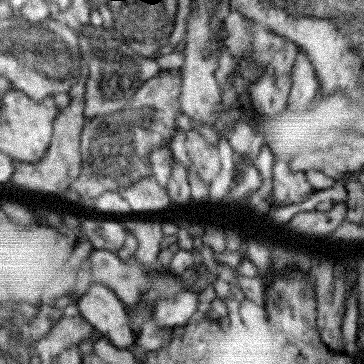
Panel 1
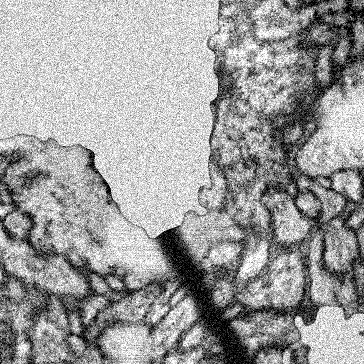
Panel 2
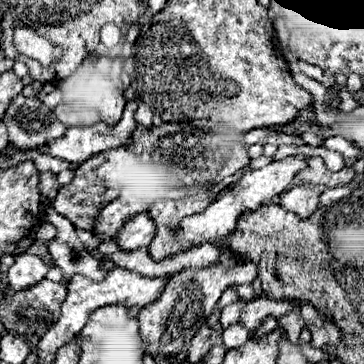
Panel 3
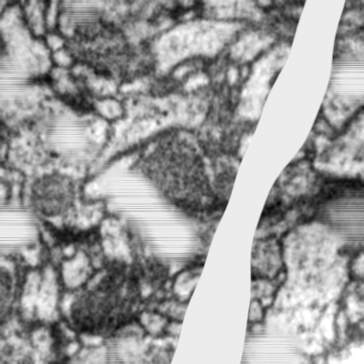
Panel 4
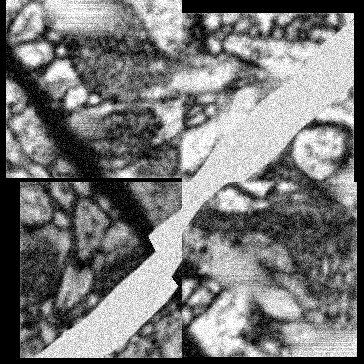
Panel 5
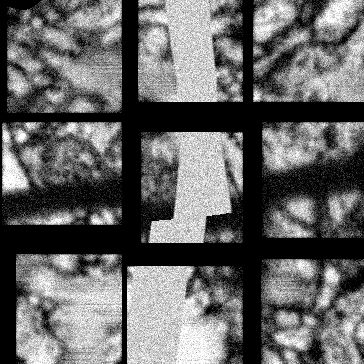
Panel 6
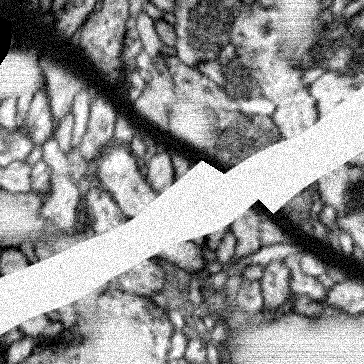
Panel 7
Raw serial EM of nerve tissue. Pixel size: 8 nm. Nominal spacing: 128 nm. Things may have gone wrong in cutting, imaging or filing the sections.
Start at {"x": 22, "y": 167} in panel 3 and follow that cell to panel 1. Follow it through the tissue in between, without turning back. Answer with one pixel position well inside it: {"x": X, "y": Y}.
{"x": 339, "y": 154}

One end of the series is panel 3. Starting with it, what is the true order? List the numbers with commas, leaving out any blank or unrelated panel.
3, 5, 4, 6, 2, 7, 1

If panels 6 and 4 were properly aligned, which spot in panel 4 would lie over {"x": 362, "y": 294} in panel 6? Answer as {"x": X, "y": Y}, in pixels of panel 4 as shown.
{"x": 29, "y": 317}

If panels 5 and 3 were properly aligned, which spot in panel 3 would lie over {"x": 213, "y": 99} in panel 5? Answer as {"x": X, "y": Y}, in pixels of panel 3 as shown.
{"x": 300, "y": 124}

